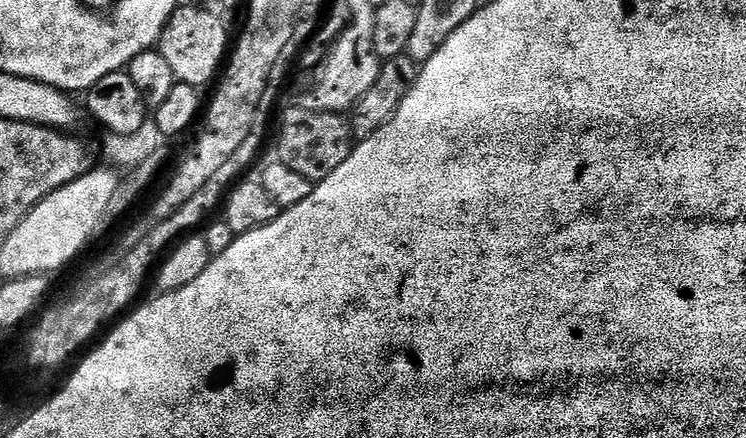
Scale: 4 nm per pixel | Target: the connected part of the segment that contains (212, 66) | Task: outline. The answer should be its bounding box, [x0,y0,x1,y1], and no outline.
[158,6,230,90]

